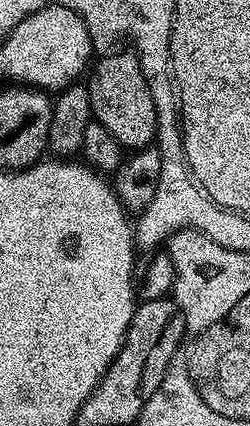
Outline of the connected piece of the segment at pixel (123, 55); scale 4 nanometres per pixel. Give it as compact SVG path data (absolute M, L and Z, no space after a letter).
M126 50L119 51L116 55L104 54L100 58L104 59L90 68L91 80L86 80L85 86L94 122L105 125L105 129L109 129L109 133L119 142L120 147L142 149L155 143L157 113L139 64L139 56L134 50Z

